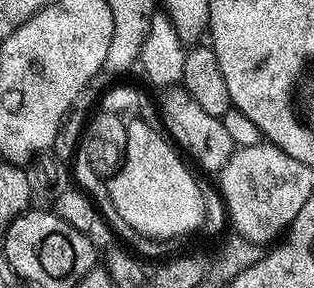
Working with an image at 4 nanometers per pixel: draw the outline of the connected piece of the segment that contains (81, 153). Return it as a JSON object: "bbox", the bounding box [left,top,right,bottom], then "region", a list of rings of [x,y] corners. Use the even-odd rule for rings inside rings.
{"bbox":[73,86,141,243],"region":[[[129,86],[110,87],[104,91],[96,105],[92,118],[84,127],[83,135],[79,145],[76,147],[73,165],[75,165],[75,178],[78,187],[84,193],[88,193],[92,201],[102,212],[104,221],[112,225],[112,230],[124,243],[138,239],[138,234],[131,224],[125,224],[117,213],[112,197],[108,192],[108,181],[106,178],[118,167],[122,161],[122,152],[127,144],[127,124],[134,121],[140,114],[141,98],[138,92]]]}

